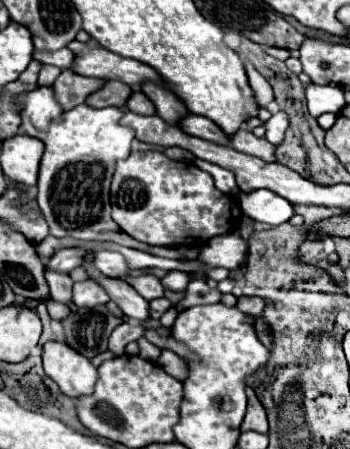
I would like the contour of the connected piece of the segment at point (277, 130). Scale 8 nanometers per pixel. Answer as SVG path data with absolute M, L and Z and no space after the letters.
M278 111L272 115L270 121L264 123L264 127L266 127L266 139L272 145L280 145L284 141L284 133L288 129L288 115L284 111Z

